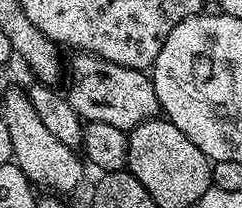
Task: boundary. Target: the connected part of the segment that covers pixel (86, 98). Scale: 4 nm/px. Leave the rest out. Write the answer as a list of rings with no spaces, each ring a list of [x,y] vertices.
[[[79,53],[69,63],[71,84],[65,88],[67,99],[80,119],[87,123],[105,122],[130,133],[137,125],[156,118],[161,108],[157,101],[155,86],[147,71],[129,69],[125,65],[113,65],[90,53]]]

